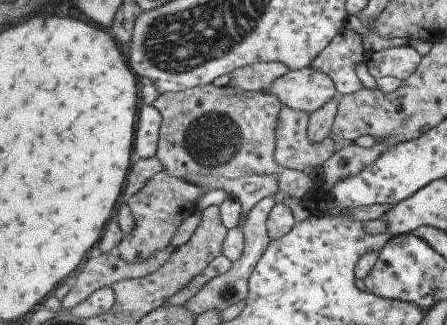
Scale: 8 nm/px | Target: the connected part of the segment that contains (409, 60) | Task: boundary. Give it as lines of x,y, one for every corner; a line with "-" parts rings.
409,45
368,52
365,61
367,72
376,81
383,77
407,80
418,71
421,64
421,54

